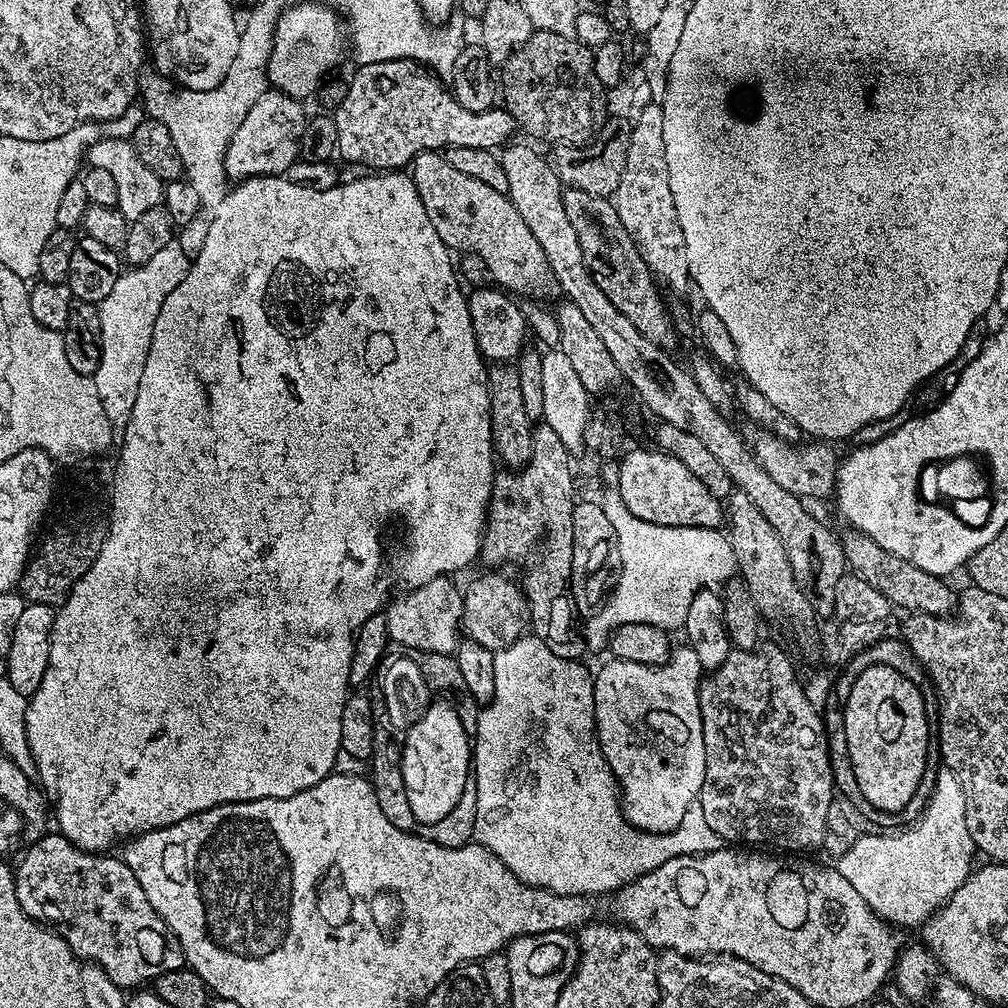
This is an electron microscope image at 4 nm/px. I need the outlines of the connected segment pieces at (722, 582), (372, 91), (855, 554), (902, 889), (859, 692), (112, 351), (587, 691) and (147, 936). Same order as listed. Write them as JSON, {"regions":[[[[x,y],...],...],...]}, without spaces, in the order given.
{"regions":[[[[616,490],[606,493],[602,497],[602,503],[606,518],[610,518],[610,523],[614,525],[614,534],[618,534],[620,567],[604,607],[595,616],[587,617],[583,625],[582,631],[589,649],[600,648],[603,644],[605,647],[613,631],[627,624],[653,624],[665,630],[683,629],[686,610],[690,610],[694,594],[704,588],[723,589],[728,581],[737,575],[736,555],[732,543],[720,528],[675,528],[642,522],[642,518],[634,518],[634,514],[626,510],[620,493]]],[[[391,60],[362,64],[355,69],[352,81],[334,111],[338,126],[339,159],[349,160],[352,164],[365,164],[368,170],[400,170],[411,165],[419,152],[435,152],[454,146],[471,146],[474,150],[496,150],[513,139],[512,132],[517,131],[516,121],[508,109],[494,106],[490,110],[475,112],[466,110],[446,87],[443,79],[437,78],[431,71],[425,70],[415,60]]],[[[848,530],[842,536],[842,556],[848,559],[848,564],[855,575],[861,576],[870,586],[888,599],[889,605],[905,608],[905,613],[919,614],[925,612],[931,616],[947,616],[958,603],[957,593],[952,593],[947,579],[926,574],[918,566],[882,550],[874,538],[863,536],[861,532]]],[[[941,766],[934,794],[920,819],[903,830],[888,830],[883,834],[858,838],[858,842],[854,842],[854,846],[850,846],[850,850],[846,850],[839,861],[838,871],[885,921],[896,926],[920,926],[929,916],[939,912],[940,907],[952,899],[952,892],[958,890],[958,886],[962,886],[962,882],[972,875],[972,855],[977,855],[977,852],[976,844],[970,838],[970,830],[966,827],[966,794],[962,794],[962,782],[954,770]]],[[[870,666],[863,674],[858,674],[854,686],[850,686],[850,698],[842,707],[842,735],[850,750],[850,762],[854,766],[854,778],[858,778],[858,790],[862,790],[866,802],[870,802],[878,810],[901,812],[906,802],[914,798],[918,782],[922,782],[922,770],[926,770],[930,717],[918,686],[911,678],[903,676],[890,666]]],[[[178,242],[163,246],[144,264],[137,264],[121,271],[114,290],[106,294],[100,309],[100,365],[94,377],[98,386],[98,398],[102,398],[102,410],[113,426],[130,422],[134,402],[138,398],[138,382],[142,382],[142,370],[146,370],[146,354],[150,354],[150,338],[154,334],[154,322],[158,322],[158,310],[166,302],[166,294],[186,278],[190,257]]],[[[522,636],[496,653],[494,668],[494,698],[479,709],[480,717],[474,728],[474,795],[476,798],[476,830],[475,843],[489,848],[514,875],[531,888],[545,888],[559,896],[586,896],[596,898],[599,892],[615,893],[630,880],[636,880],[647,872],[653,872],[662,862],[670,862],[675,856],[699,856],[702,852],[716,852],[722,847],[722,841],[714,830],[710,830],[710,822],[706,822],[706,814],[698,806],[688,809],[680,825],[673,832],[643,832],[635,828],[624,818],[622,811],[622,793],[614,774],[606,762],[600,749],[600,739],[596,737],[596,711],[594,710],[593,673],[588,672],[581,661],[559,658],[541,638]]],[[[56,830],[27,847],[14,868],[18,906],[31,920],[51,925],[70,946],[73,957],[102,966],[125,990],[139,989],[147,980],[154,982],[162,974],[185,967],[184,951],[176,935],[150,906],[142,882],[134,878],[134,870],[123,858],[82,850]]]]}

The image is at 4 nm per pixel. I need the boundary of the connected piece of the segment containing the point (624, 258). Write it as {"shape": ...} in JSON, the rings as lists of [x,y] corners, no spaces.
{"shape":[[[565,187],[563,189],[566,214],[570,218],[570,226],[574,226],[574,234],[578,234],[578,242],[582,246],[582,258],[594,278],[598,282],[598,290],[638,326],[638,330],[650,342],[659,348],[672,350],[678,341],[678,333],[669,309],[660,301],[661,289],[654,279],[646,262],[636,249],[636,243],[630,238],[626,226],[622,226],[622,218],[618,218],[616,205],[607,196],[586,194],[586,190]]]}

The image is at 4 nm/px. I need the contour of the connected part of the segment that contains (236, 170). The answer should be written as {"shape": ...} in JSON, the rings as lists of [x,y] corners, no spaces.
{"shape":[[[269,90],[250,106],[250,114],[242,118],[242,126],[226,150],[224,165],[226,174],[233,181],[247,180],[250,176],[279,176],[287,173],[288,167],[295,164],[300,155],[300,136],[304,133],[305,106],[299,99],[284,92]]]}

